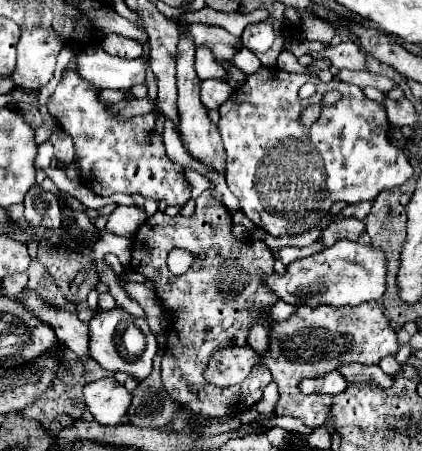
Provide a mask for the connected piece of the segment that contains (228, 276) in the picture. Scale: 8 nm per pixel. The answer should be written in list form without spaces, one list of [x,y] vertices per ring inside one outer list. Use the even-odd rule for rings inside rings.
[[[203,191],[195,199],[195,213],[191,217],[169,217],[165,211],[157,211],[133,237],[129,265],[155,285],[155,295],[161,301],[163,313],[167,317],[167,341],[161,363],[163,385],[175,403],[183,407],[173,423],[163,429],[167,433],[189,431],[187,421],[195,415],[239,415],[261,399],[263,389],[271,381],[271,373],[264,364],[255,365],[249,377],[240,385],[217,387],[203,379],[203,369],[215,351],[247,345],[251,323],[261,323],[267,329],[275,323],[269,315],[269,309],[279,299],[273,295],[273,291],[265,291],[265,287],[261,287],[261,275],[273,275],[275,271],[275,257],[265,241],[251,235],[237,239],[231,229],[231,213],[219,201],[215,201],[211,191]],[[173,247],[187,249],[203,257],[197,259],[187,273],[173,275],[167,269],[167,253]]]

